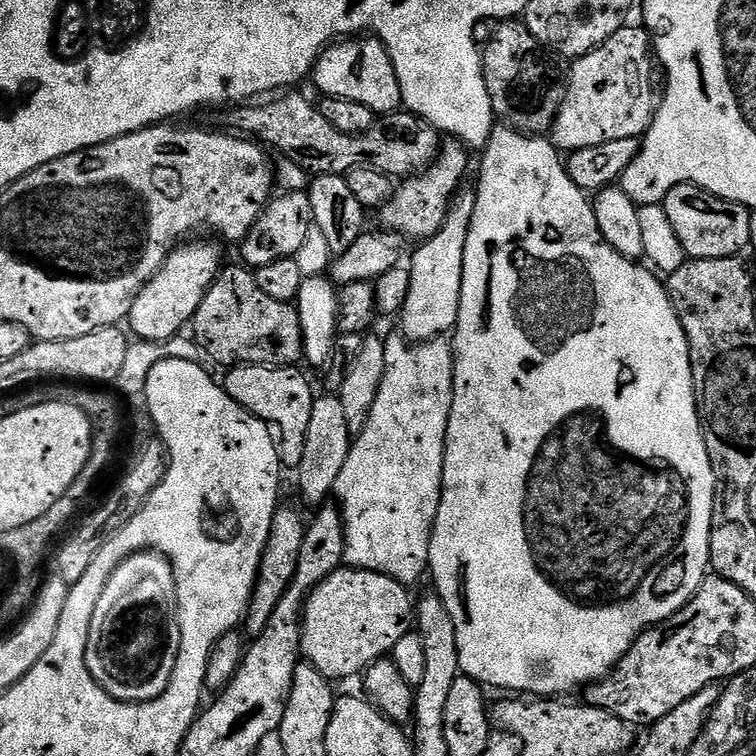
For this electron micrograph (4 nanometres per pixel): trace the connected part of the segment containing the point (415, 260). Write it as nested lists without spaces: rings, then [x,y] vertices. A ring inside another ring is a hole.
[[[472,186],[461,187],[448,205],[448,213],[442,226],[433,236],[423,241],[412,256],[408,268],[410,290],[398,317],[399,331],[405,340],[419,342],[435,340],[451,333],[458,322],[458,310],[462,298],[462,266],[466,254],[466,238],[470,222],[474,218],[476,190]]]

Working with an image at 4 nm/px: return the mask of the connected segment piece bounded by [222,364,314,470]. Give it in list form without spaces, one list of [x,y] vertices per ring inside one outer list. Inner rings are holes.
[[[237,364],[229,367],[223,380],[226,394],[234,398],[246,411],[252,412],[272,429],[276,449],[285,469],[299,469],[306,450],[306,430],[310,430],[310,410],[314,399],[312,384],[296,366],[269,366],[267,364]]]

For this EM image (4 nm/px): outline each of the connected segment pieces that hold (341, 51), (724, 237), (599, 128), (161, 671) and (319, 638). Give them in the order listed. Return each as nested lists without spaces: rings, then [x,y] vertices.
[[[371,34],[328,45],[316,62],[315,80],[324,96],[350,98],[350,102],[358,102],[377,114],[399,112],[404,102],[394,62],[382,41]]]
[[[679,184],[666,194],[662,206],[666,210],[666,218],[670,218],[670,226],[674,226],[674,234],[678,234],[678,242],[682,242],[685,257],[693,260],[739,257],[740,251],[750,245],[750,218],[753,213],[745,204],[723,200],[693,184]]]
[[[625,26],[619,30],[606,41],[602,46],[598,46],[594,50],[590,50],[584,56],[577,56],[571,61],[572,69],[567,69],[566,72],[566,87],[564,90],[564,101],[556,115],[556,121],[552,123],[550,129],[550,139],[561,153],[571,154],[582,150],[586,146],[602,146],[606,142],[618,142],[618,138],[640,138],[648,131],[652,124],[654,115],[654,100],[652,104],[652,64],[654,68],[654,45],[645,29],[637,26]]]
[[[156,600],[134,602],[116,612],[108,638],[110,642],[106,644],[102,658],[96,662],[108,662],[110,668],[88,668],[94,680],[102,686],[102,690],[106,690],[115,700],[125,700],[128,704],[141,704],[158,698],[166,690],[170,674],[174,674],[174,662],[178,662],[180,627],[176,612],[166,612],[162,602]]]
[[[342,566],[308,595],[300,635],[303,659],[333,682],[359,677],[376,660],[385,659],[414,624],[414,596],[386,574]]]

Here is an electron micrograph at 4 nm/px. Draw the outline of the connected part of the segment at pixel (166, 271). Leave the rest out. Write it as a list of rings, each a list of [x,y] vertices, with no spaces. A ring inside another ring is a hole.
[[[184,242],[173,248],[164,265],[153,274],[152,281],[134,298],[126,321],[133,337],[142,340],[169,340],[172,336],[181,335],[191,325],[198,306],[202,306],[202,298],[206,298],[208,288],[222,271],[222,263],[220,264],[218,245],[188,243],[192,242]]]

